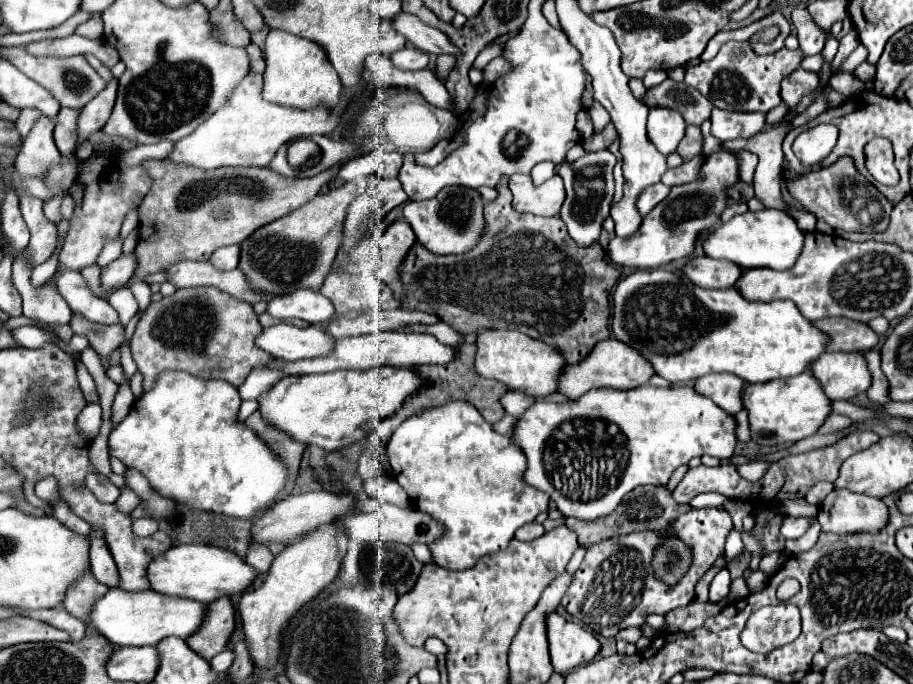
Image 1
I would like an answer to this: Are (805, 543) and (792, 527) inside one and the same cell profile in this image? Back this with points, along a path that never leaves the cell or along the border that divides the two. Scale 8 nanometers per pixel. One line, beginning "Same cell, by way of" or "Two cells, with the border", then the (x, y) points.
Two cells, with the border (788, 540), (801, 538), (806, 533), (808, 526), (811, 525), (809, 519)

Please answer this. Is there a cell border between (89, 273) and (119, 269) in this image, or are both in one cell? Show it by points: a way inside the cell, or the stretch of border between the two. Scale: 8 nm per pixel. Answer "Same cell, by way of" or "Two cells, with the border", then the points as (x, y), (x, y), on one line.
Two cells, with the border (102, 269), (102, 274), (100, 274), (100, 282), (102, 282), (102, 286), (104, 286), (104, 288), (112, 290), (115, 287), (123, 287)

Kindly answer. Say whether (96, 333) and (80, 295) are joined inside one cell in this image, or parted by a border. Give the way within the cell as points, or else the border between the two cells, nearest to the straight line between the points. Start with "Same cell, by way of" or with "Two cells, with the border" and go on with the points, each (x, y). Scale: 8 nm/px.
Two cells, with the border (73, 312), (79, 313), (81, 317), (87, 318), (90, 322), (93, 323), (108, 326), (121, 325)

